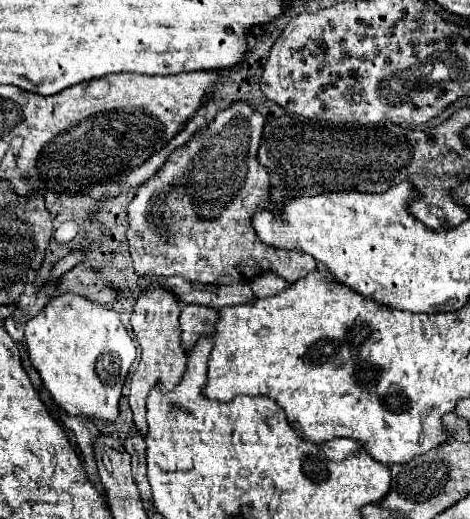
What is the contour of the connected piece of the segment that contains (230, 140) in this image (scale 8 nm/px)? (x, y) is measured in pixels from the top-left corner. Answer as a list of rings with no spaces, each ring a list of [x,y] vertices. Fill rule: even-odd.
[[[235,101],[217,113],[211,125],[201,133],[193,135],[193,139],[167,159],[167,163],[139,189],[135,199],[127,207],[129,229],[127,241],[133,257],[133,265],[139,277],[153,275],[179,275],[189,283],[201,285],[231,285],[231,283],[251,283],[257,275],[265,271],[273,271],[295,283],[305,277],[311,269],[315,269],[315,259],[297,249],[281,251],[263,245],[255,237],[255,229],[251,225],[251,217],[255,211],[269,207],[269,175],[267,169],[257,161],[257,149],[261,143],[261,133],[265,127],[265,117],[253,109],[247,101]]]

